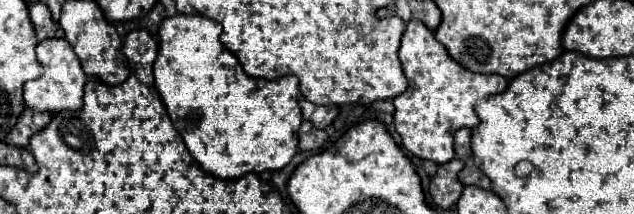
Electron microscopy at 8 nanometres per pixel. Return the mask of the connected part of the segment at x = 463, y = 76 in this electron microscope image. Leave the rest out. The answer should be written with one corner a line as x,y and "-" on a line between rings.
409,20
401,38
399,58
403,72
409,80
409,88
399,94
395,104
395,128
401,134
403,146
421,160
445,164
453,160
453,134
459,128
475,128
479,118
473,110
475,102
507,90
507,80
497,74
475,74
459,62
455,62
443,44
439,44
433,32
419,20

